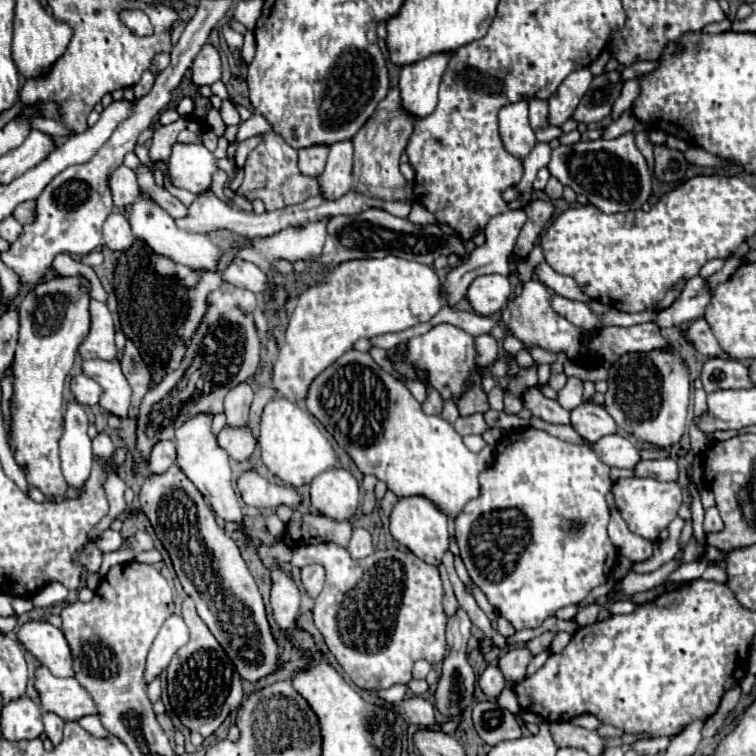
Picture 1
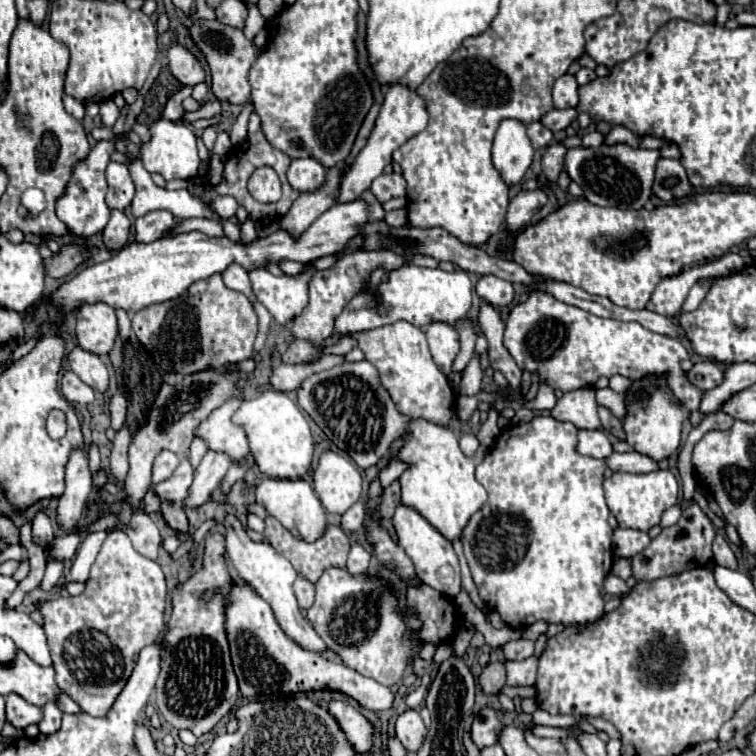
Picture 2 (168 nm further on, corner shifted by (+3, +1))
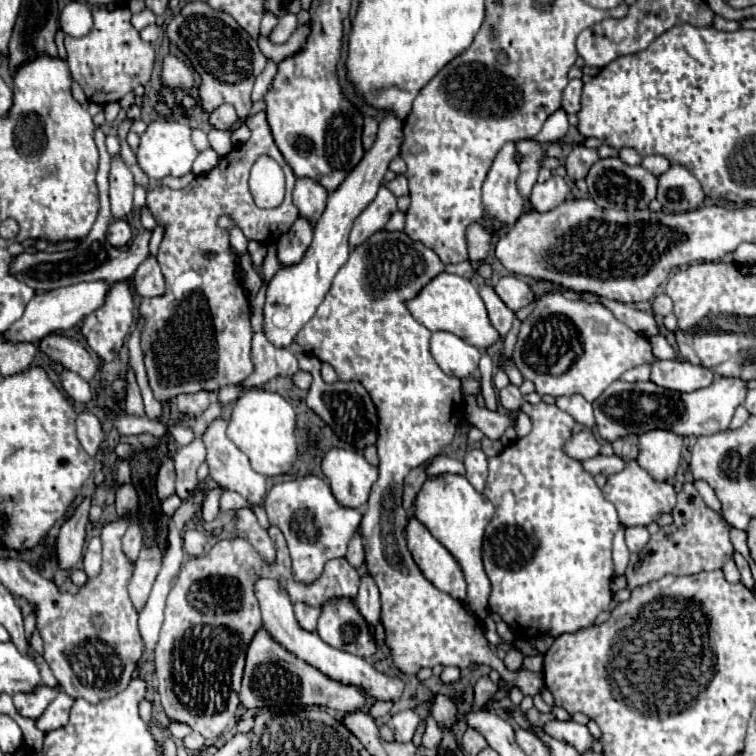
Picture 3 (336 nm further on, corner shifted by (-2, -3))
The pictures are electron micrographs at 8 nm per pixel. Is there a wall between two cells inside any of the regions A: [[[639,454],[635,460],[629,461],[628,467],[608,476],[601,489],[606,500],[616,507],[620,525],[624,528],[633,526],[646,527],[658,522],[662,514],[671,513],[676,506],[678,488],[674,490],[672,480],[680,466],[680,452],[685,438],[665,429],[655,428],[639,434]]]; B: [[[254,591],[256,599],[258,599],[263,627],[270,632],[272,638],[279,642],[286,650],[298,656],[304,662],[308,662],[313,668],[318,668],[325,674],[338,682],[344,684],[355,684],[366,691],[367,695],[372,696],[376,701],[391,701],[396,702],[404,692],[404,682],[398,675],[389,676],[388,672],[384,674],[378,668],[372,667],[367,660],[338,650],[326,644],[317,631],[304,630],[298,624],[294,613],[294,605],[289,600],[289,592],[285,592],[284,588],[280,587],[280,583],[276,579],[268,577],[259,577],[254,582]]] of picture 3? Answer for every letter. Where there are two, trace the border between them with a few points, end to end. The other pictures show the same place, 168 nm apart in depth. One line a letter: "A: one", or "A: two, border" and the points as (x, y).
A: two, border (635, 458), (635, 461), (654, 478), (671, 480)
B: one

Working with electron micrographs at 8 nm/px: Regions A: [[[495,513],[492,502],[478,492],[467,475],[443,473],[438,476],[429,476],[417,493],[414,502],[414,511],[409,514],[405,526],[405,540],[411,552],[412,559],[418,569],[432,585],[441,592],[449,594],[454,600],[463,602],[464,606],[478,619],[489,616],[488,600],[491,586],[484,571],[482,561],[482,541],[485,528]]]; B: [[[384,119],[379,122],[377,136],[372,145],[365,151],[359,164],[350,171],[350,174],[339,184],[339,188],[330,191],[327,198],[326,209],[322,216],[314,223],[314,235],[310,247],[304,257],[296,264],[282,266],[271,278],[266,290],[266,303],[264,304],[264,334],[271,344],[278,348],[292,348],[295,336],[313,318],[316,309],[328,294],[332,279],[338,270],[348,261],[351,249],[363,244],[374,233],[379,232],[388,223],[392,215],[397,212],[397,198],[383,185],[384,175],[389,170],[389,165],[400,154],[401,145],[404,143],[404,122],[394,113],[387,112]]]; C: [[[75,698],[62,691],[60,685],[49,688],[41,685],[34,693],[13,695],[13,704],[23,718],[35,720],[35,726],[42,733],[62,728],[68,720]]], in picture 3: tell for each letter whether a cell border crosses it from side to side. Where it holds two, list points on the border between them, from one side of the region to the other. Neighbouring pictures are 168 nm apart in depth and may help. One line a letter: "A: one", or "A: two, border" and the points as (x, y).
A: two, border (412, 513), (443, 545), (459, 565), (466, 582), (466, 595), (463, 601)
B: two, border (382, 184), (377, 189), (376, 195), (353, 220), (347, 237), (350, 249)
C: two, border (61, 691), (47, 706), (35, 721)

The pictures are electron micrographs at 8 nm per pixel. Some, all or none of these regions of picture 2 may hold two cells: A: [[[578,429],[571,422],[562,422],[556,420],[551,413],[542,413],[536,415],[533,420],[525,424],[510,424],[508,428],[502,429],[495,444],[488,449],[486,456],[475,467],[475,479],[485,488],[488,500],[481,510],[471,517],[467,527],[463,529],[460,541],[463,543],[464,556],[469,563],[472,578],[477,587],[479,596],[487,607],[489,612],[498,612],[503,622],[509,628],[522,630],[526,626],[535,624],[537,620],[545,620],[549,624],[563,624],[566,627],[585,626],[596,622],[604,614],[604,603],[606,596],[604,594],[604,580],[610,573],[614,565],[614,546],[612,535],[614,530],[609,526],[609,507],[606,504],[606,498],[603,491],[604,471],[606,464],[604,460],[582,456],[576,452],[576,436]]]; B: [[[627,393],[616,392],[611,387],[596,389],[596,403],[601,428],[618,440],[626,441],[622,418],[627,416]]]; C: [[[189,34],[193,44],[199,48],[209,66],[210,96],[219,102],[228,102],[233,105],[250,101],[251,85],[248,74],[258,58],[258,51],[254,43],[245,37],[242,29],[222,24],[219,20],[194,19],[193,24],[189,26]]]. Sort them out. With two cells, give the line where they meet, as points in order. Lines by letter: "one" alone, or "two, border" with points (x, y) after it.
A: one
B: two, border (598, 406), (603, 405), (621, 420)
C: one

